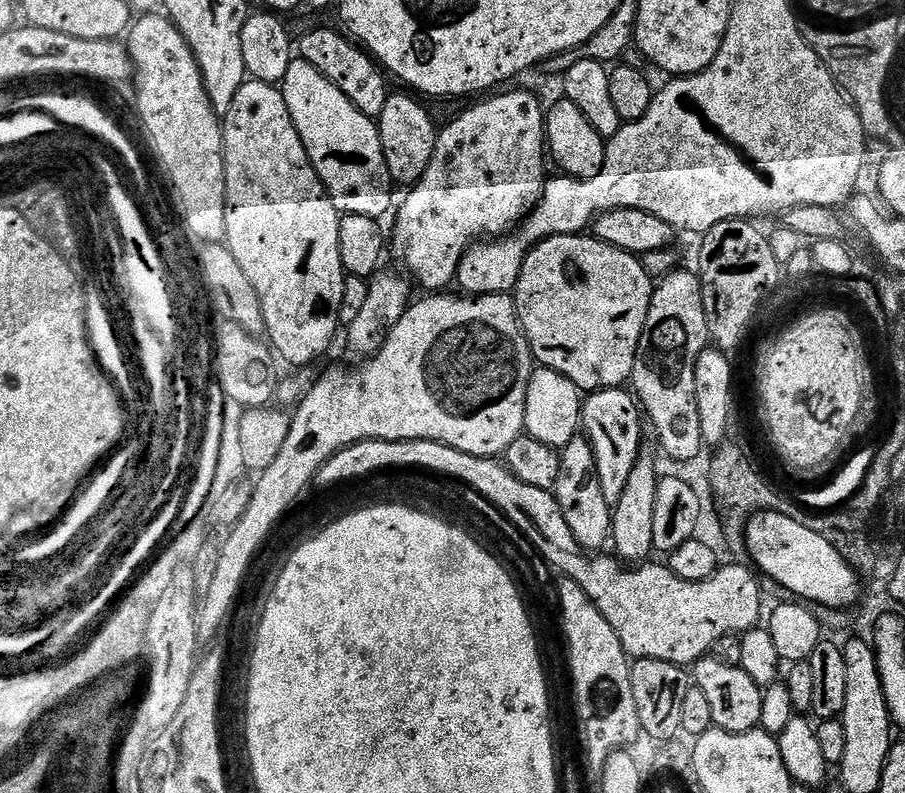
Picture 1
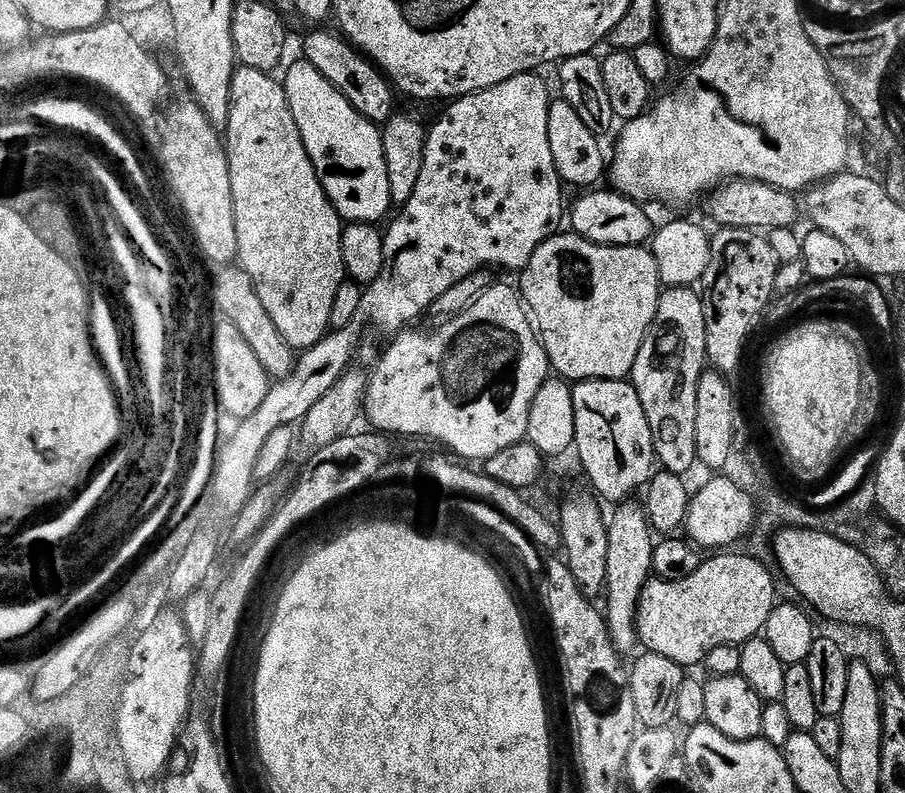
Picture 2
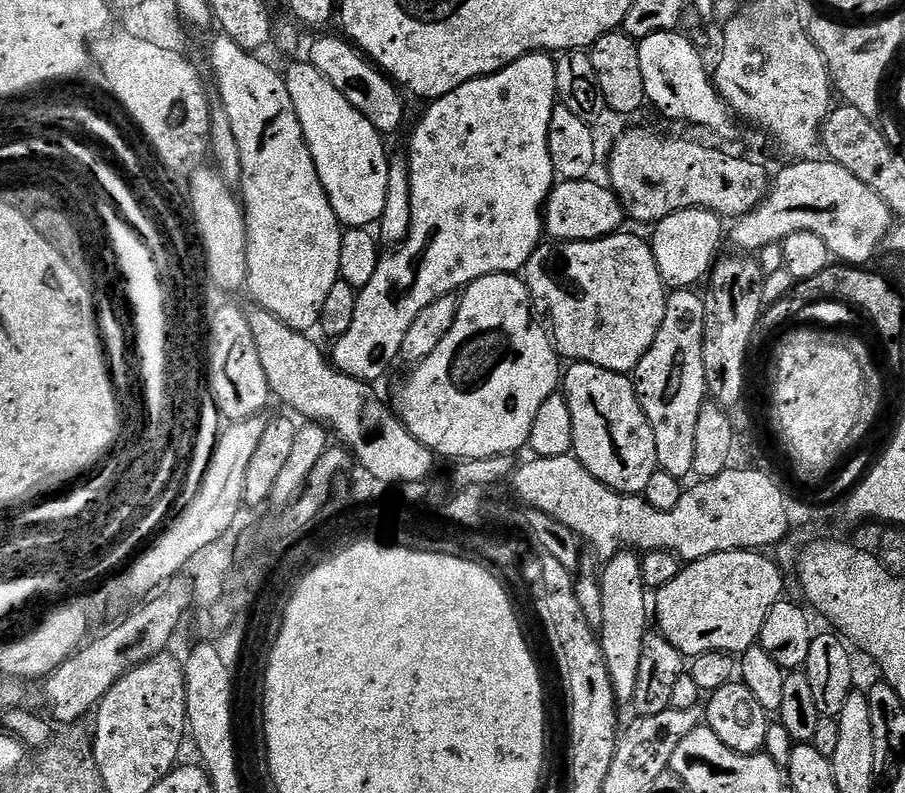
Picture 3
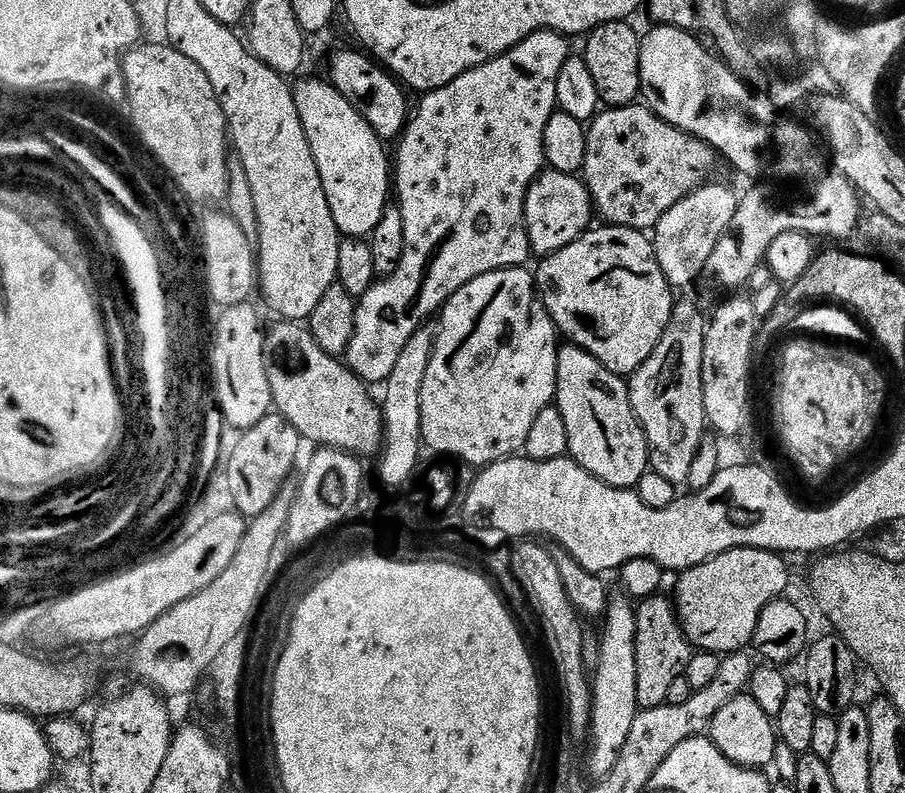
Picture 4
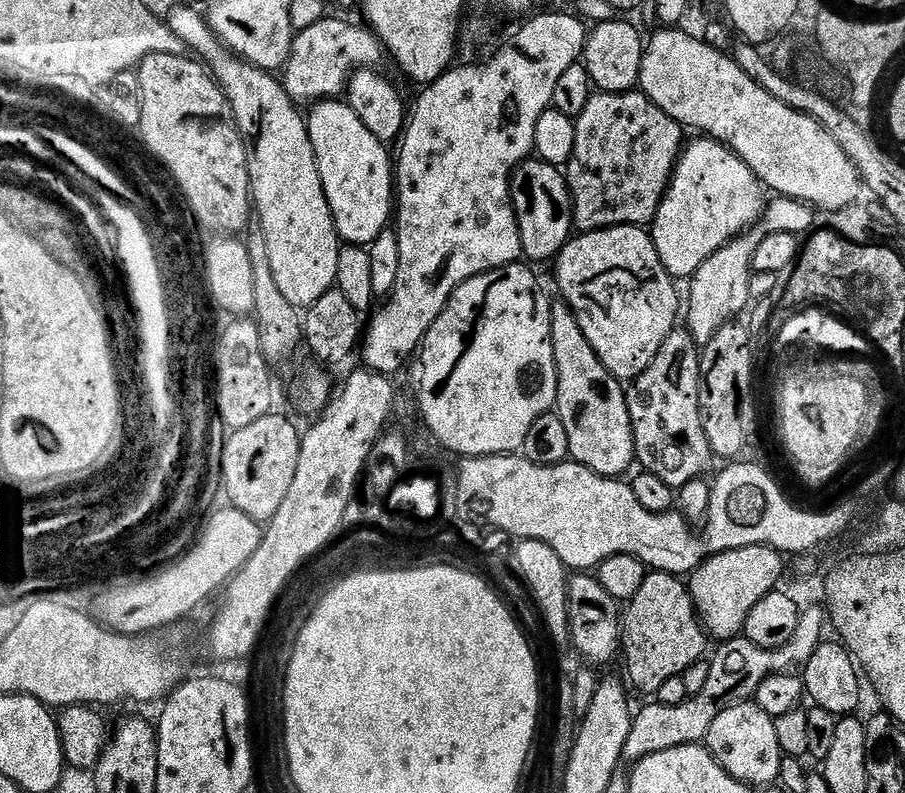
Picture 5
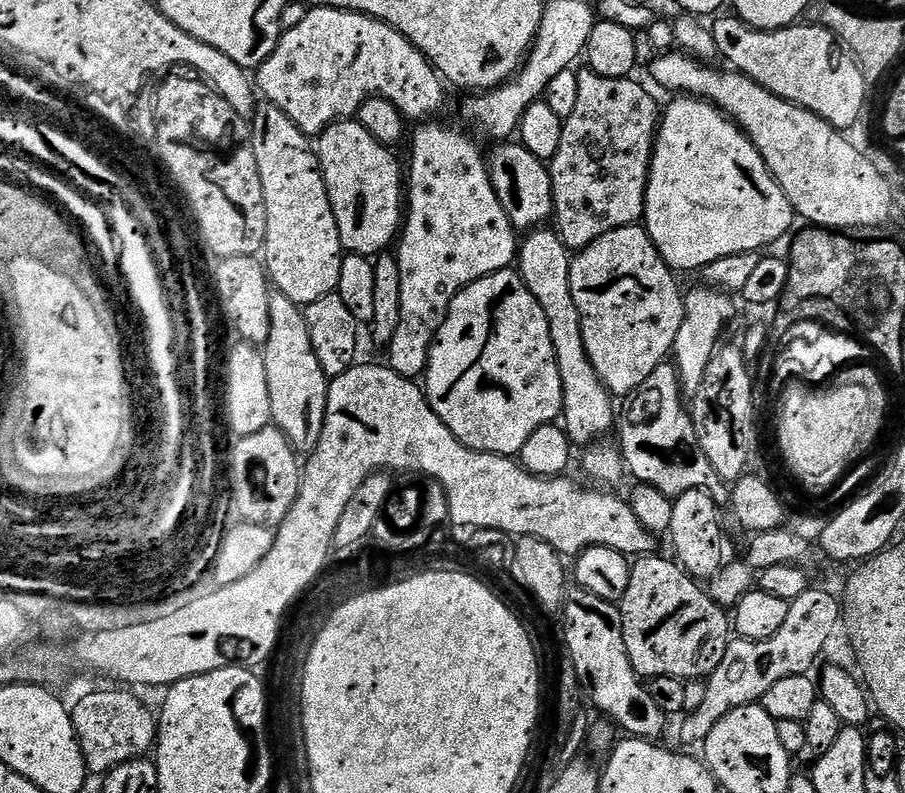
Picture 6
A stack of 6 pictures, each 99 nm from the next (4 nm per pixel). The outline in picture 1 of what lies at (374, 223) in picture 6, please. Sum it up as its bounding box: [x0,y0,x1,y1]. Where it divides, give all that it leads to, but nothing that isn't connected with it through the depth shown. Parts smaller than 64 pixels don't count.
[282,58,394,218]

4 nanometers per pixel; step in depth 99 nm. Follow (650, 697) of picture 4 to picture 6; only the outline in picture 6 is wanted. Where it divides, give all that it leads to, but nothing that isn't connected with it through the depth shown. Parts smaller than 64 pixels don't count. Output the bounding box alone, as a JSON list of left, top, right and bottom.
[618,554,734,682]

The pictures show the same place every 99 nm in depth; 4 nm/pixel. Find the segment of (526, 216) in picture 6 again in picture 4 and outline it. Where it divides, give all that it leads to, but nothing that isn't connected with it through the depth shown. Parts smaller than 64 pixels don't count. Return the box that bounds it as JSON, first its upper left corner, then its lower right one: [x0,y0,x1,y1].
[524,170,594,258]

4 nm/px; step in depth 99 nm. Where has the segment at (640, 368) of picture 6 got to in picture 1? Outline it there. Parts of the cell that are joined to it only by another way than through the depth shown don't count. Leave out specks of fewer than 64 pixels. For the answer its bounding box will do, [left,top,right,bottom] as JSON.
[514,235,653,394]

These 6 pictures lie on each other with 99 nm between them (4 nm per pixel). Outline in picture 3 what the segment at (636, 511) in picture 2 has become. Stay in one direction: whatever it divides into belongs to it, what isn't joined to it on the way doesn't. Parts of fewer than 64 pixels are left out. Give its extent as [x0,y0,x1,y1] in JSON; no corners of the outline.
[598,550,650,702]

